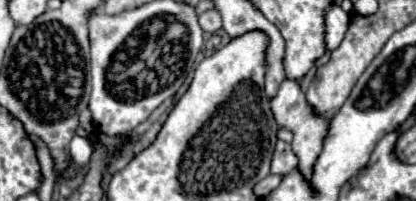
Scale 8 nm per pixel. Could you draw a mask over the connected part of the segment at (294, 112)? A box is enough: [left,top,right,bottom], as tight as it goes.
[270,79,330,179]

